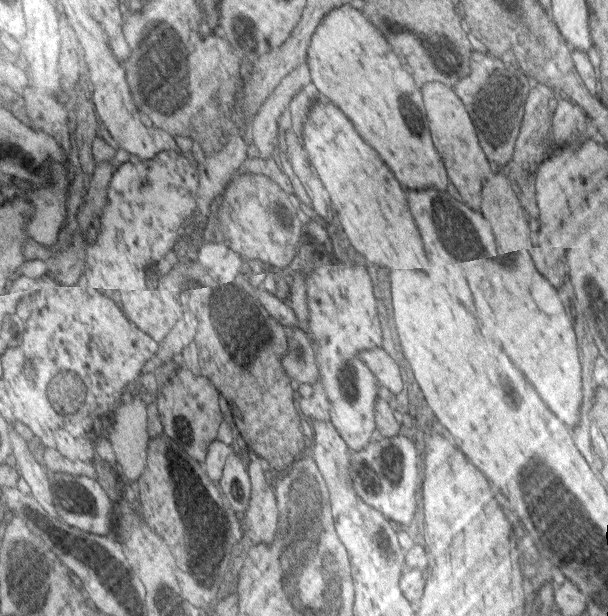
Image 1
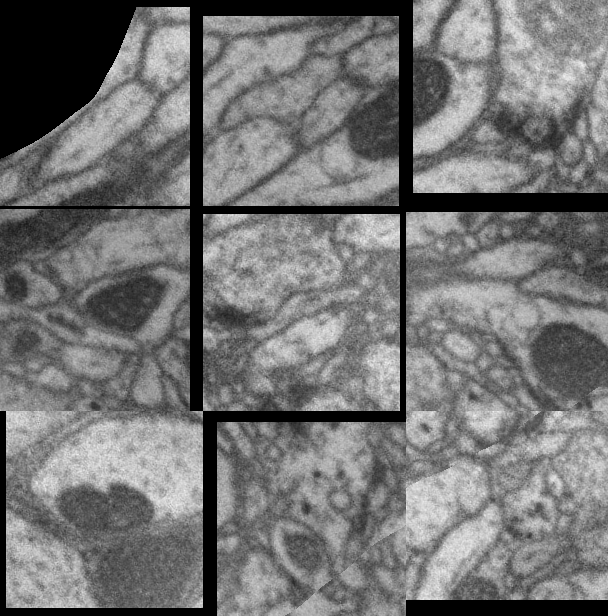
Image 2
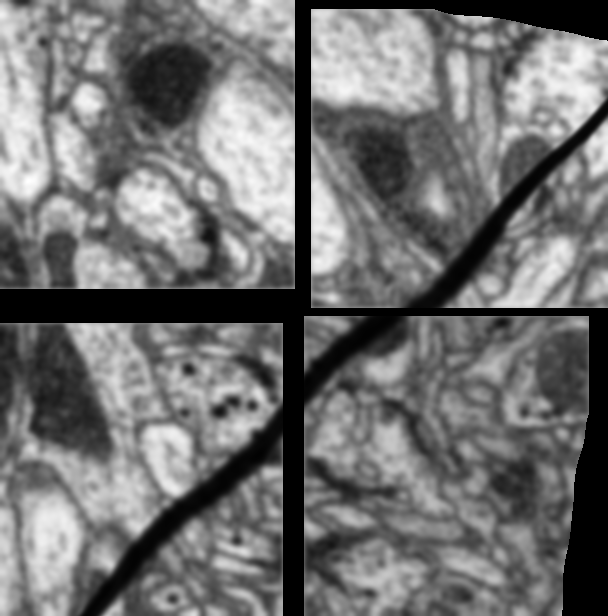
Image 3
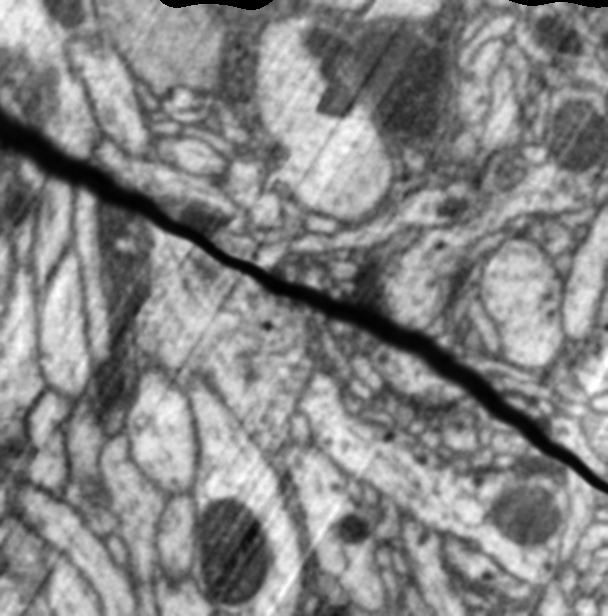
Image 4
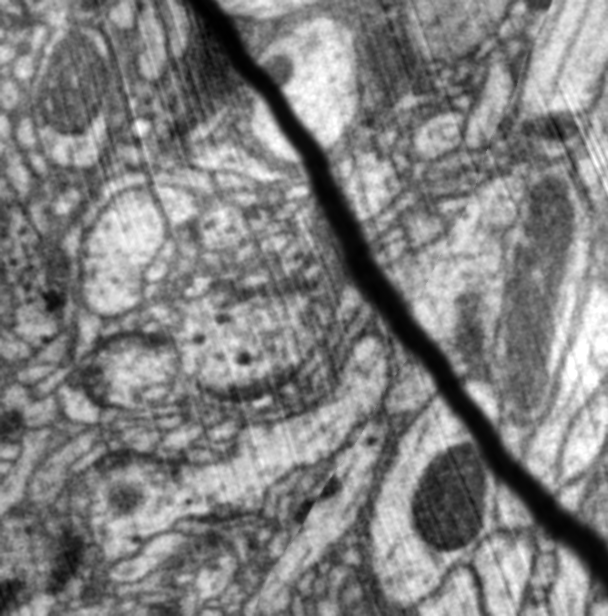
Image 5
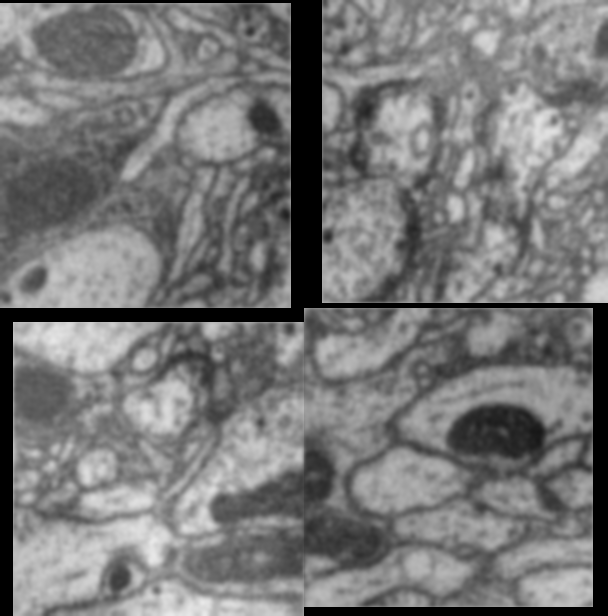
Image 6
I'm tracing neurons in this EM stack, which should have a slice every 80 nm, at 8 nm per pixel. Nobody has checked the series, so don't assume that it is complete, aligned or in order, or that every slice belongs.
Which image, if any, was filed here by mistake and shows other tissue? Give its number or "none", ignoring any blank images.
1

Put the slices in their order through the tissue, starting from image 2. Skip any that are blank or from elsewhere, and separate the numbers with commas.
2, 4, 5, 6, 3

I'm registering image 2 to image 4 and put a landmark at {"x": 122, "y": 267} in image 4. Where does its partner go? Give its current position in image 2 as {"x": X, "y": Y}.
{"x": 112, "y": 194}

